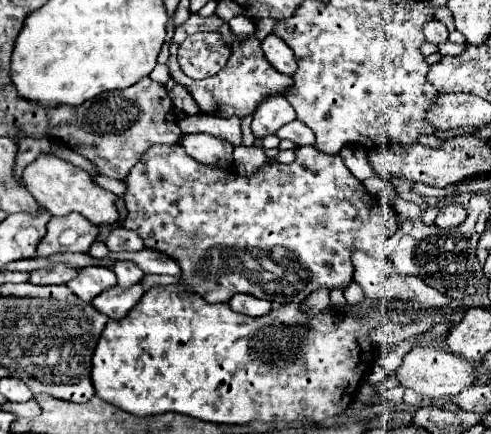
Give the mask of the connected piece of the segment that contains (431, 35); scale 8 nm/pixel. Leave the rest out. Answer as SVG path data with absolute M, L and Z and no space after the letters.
M430 19L426 25L424 25L424 35L426 35L426 41L438 45L438 43L444 43L448 39L448 29L442 21L438 19Z

